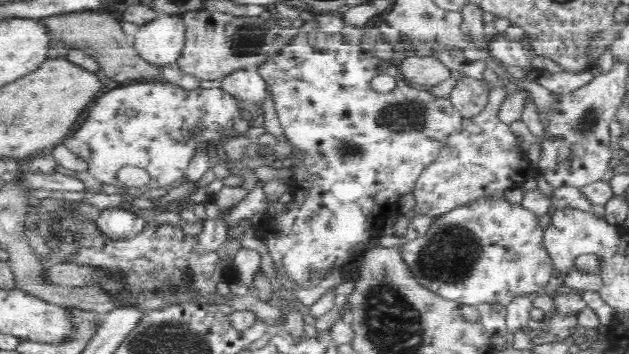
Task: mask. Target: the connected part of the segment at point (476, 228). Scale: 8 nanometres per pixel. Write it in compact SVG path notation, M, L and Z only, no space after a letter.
M479 201L447 213L433 221L423 238L407 241L402 255L417 280L431 292L448 301L457 301L476 307L484 302L509 304L515 296L543 289L555 273L551 257L543 244L544 228L531 211L509 201Z

